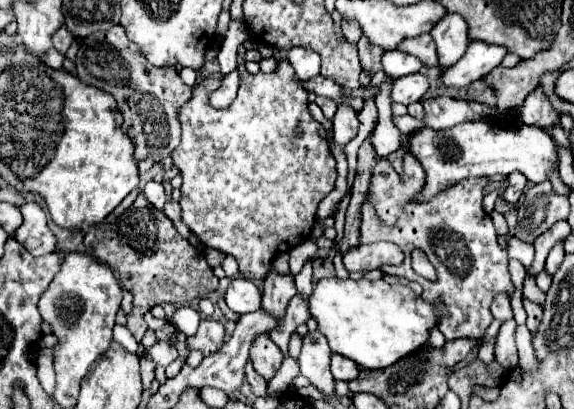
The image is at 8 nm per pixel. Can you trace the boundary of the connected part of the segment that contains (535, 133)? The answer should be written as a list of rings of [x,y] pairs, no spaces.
[[[464,122],[448,130],[420,130],[410,138],[410,152],[422,162],[426,170],[426,186],[418,200],[430,200],[434,194],[460,182],[464,178],[480,178],[480,176],[496,176],[518,170],[526,176],[528,182],[538,184],[544,182],[546,170],[550,166],[558,166],[556,144],[552,136],[536,126],[512,124],[500,126],[490,122]]]

